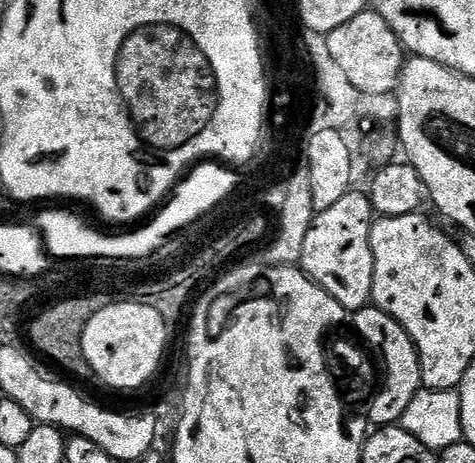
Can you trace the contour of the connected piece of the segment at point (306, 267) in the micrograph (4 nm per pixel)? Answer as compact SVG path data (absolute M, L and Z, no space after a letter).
M351 188L331 208L318 210L313 215L311 228L303 240L299 263L312 282L317 282L347 312L362 310L373 297L375 260L371 252L371 228L375 221L373 205L368 193Z

